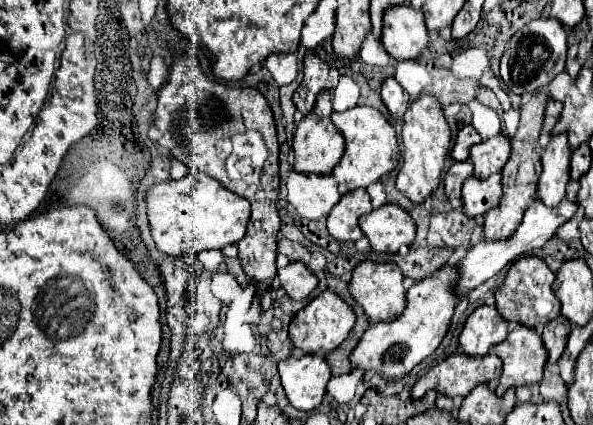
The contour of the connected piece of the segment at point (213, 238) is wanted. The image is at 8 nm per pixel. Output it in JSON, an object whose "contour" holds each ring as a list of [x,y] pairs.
{"contour":[[[192,171],[184,179],[152,185],[146,193],[148,221],[156,249],[166,255],[190,255],[238,243],[250,219],[250,201],[222,187],[206,173]]]}

